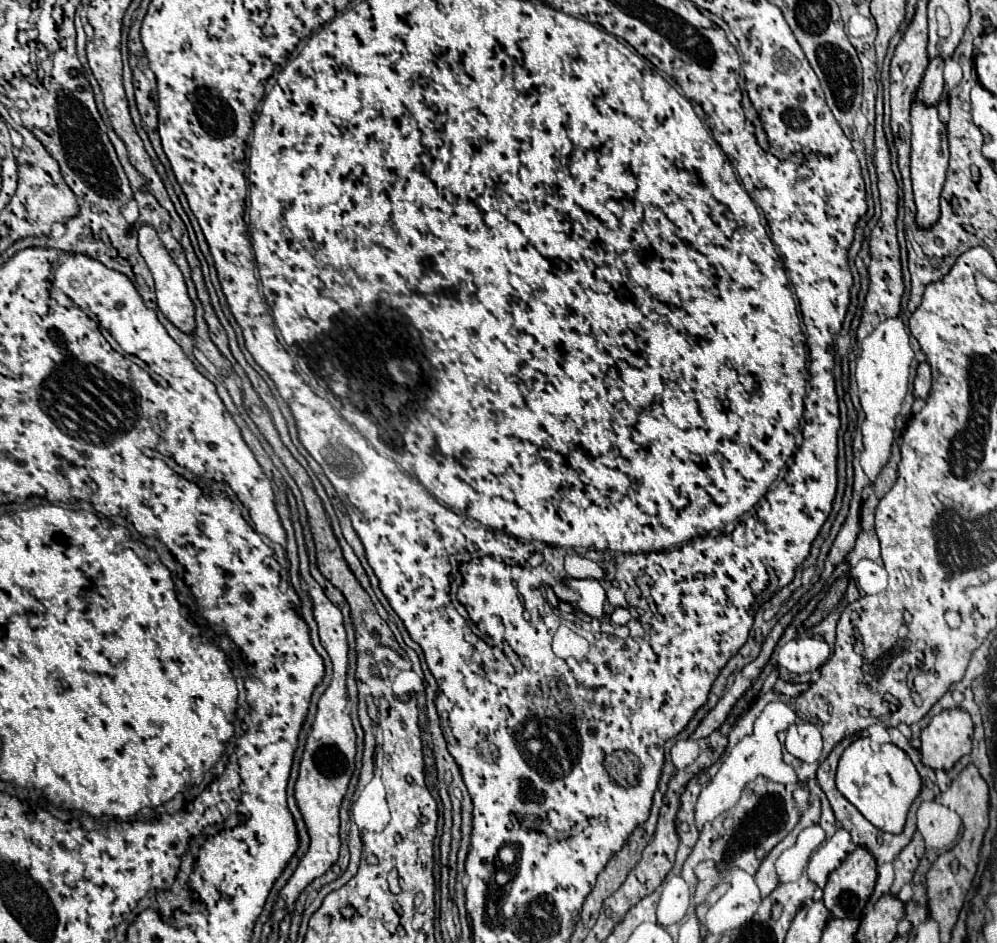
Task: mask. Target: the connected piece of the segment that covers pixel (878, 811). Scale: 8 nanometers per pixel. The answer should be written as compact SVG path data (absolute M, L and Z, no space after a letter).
M858 737L840 757L836 787L872 825L888 833L900 833L906 821L906 813L920 793L922 781L910 757L902 749L892 743L884 743L878 749L872 749L868 737Z

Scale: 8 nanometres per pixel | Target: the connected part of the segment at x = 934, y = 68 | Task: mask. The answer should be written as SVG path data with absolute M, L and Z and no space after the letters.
M942 57L932 59L928 69L926 69L926 73L924 73L922 89L920 89L922 101L926 105L936 105L940 101L940 95L942 95L942 89L944 89L942 71L944 71L944 59Z

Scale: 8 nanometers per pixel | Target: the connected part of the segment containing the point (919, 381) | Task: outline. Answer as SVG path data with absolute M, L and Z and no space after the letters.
M924 361L918 365L918 373L914 379L914 393L916 393L916 397L926 399L928 391L930 391L930 365Z

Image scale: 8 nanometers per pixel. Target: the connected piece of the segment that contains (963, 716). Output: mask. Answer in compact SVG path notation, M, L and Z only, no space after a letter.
M962 709L934 715L920 735L920 755L924 765L934 771L950 771L960 757L970 753L972 729L972 719Z

